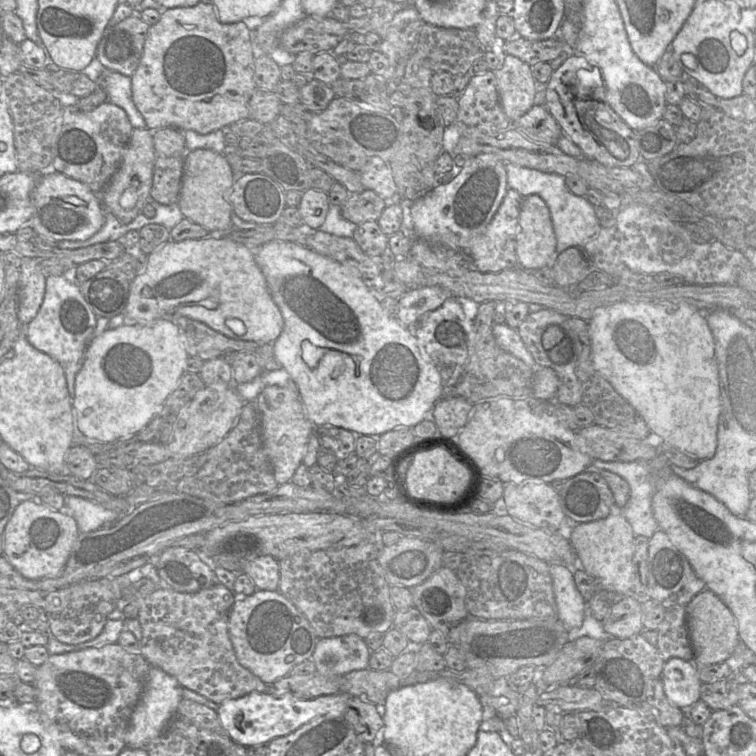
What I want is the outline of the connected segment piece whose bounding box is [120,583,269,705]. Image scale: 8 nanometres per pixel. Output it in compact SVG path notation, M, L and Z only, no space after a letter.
M221 583L196 593L181 593L173 589L157 589L150 594L140 594L131 586L120 585L121 604L131 603L138 608L138 621L142 630L140 641L141 655L150 666L158 667L175 677L183 688L188 688L207 699L221 704L252 691L267 692L269 685L242 666L229 637L228 623L230 611L236 600L236 594Z

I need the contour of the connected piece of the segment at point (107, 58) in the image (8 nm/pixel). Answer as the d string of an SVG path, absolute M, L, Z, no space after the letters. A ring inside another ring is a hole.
M135 13L113 26L107 26L98 43L96 58L108 70L131 77L139 65L149 27L140 14Z

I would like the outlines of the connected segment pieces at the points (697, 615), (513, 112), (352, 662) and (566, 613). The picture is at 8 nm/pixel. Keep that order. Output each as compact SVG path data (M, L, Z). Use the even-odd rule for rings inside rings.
M712 591L697 594L686 606L689 639L694 652L695 665L713 665L730 662L740 642L737 621L729 607Z
M506 55L502 67L493 72L502 108L514 122L534 105L536 80L531 66L513 55Z
M347 634L319 638L311 659L318 673L343 676L369 667L371 653L363 638L356 634Z
M562 564L550 565L558 619L569 629L578 629L586 615L586 601L577 589L573 569Z

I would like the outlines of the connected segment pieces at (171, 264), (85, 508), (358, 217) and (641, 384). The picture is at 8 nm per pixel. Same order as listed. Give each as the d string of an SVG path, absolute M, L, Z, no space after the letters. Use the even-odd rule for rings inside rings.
M207 236L205 238L200 239L185 239L180 242L175 242L173 240L169 240L165 243L160 249L148 254L148 263L145 270L141 274L137 274L131 282L130 291L128 301L124 310L124 316L129 316L138 321L138 323L148 324L155 319L164 318L165 316L185 316L191 318L193 320L200 321L211 329L225 335L231 339L240 339L243 341L254 341L254 342L263 342L263 343L273 343L278 336L281 334L284 327L284 318L282 313L274 302L272 295L270 293L267 281L257 265L254 258L254 251L245 245L238 243L228 237L222 238L212 238ZM228 318L238 318L244 322L246 331L242 335L234 334L229 327L226 325L226 320Z
M64 496L64 508L69 509L69 514L75 519L79 533L87 533L99 529L104 523L115 522L118 514L115 511L106 509L99 504L77 496Z
M370 189L350 194L340 206L341 215L358 225L366 221L377 221L385 208L385 201Z
M617 302L595 310L588 326L594 368L638 412L652 434L699 461L713 458L721 404L715 343L705 314L685 302Z

